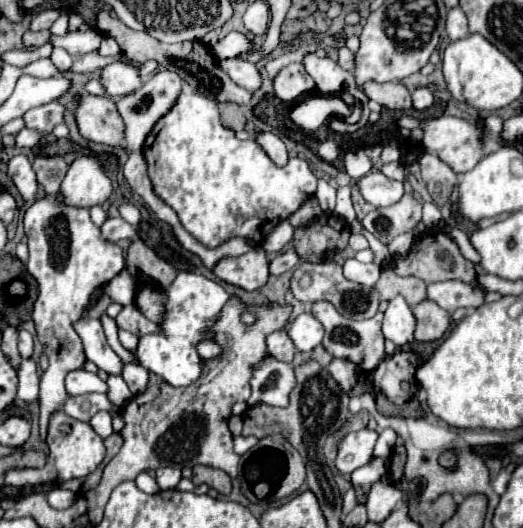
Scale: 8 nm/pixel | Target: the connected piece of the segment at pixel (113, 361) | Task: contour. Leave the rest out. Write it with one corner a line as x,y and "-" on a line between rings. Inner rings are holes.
81,318
75,324
75,330
83,340
87,360
95,362
99,366
99,370
105,370
111,376
121,376
123,362
111,350
111,346
107,344
107,338
105,338
101,322
99,320
91,320
91,318

